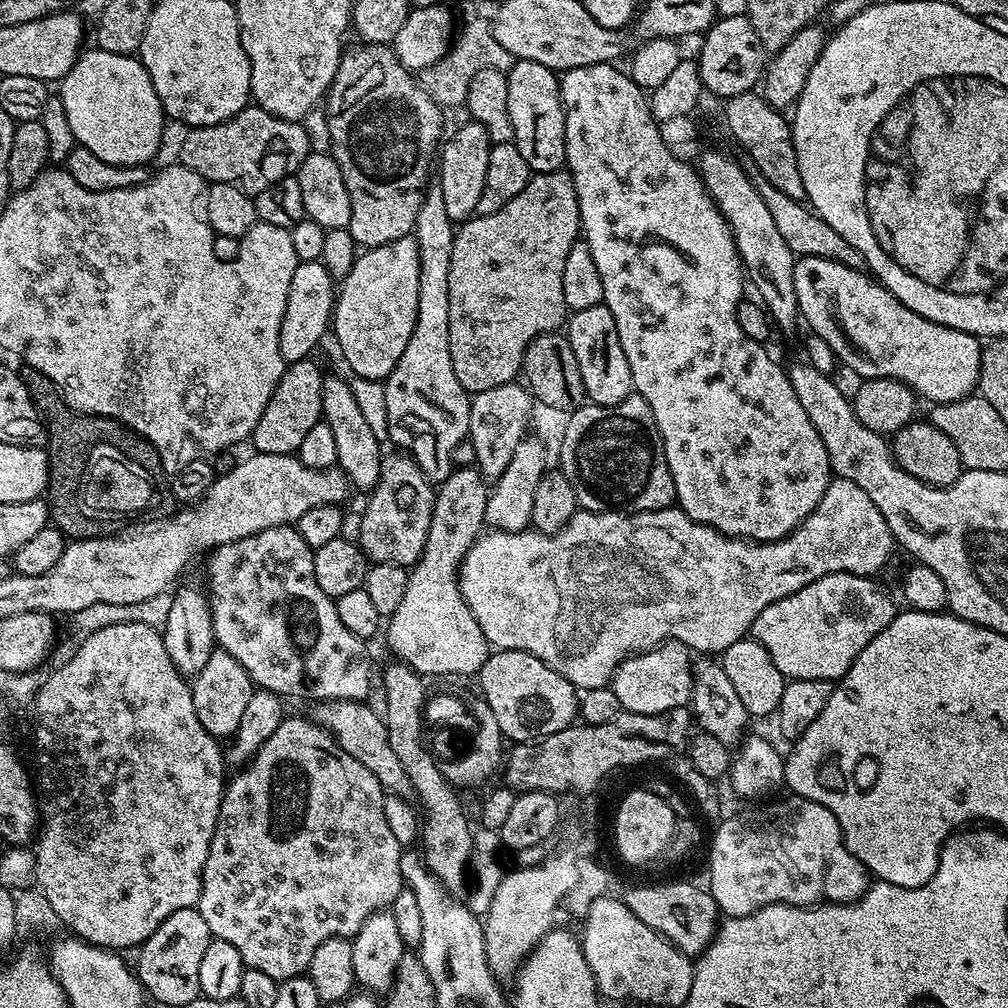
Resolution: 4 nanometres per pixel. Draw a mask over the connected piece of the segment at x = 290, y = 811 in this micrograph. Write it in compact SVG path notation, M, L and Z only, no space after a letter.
M292 715L285 718L278 726L278 730L274 730L274 734L270 734L270 738L262 742L262 746L252 755L252 759L237 771L240 773L233 780L231 777L227 781L214 838L210 844L210 854L202 870L198 910L202 918L206 918L206 926L212 931L213 937L230 942L230 946L234 946L238 954L242 954L245 968L262 970L262 974L270 974L270 978L278 982L305 975L310 966L310 958L314 958L314 950L318 950L318 946L322 946L326 938L356 936L358 930L362 930L366 918L391 906L400 889L404 887L404 879L400 873L402 846L398 838L394 838L386 822L384 787L380 785L378 778L374 778L374 774L370 774L370 770L366 770L366 766L362 766L362 762L358 762L358 758L350 758L350 754L346 754L346 750L338 746L338 742L325 728L321 728L311 719L308 720Z

